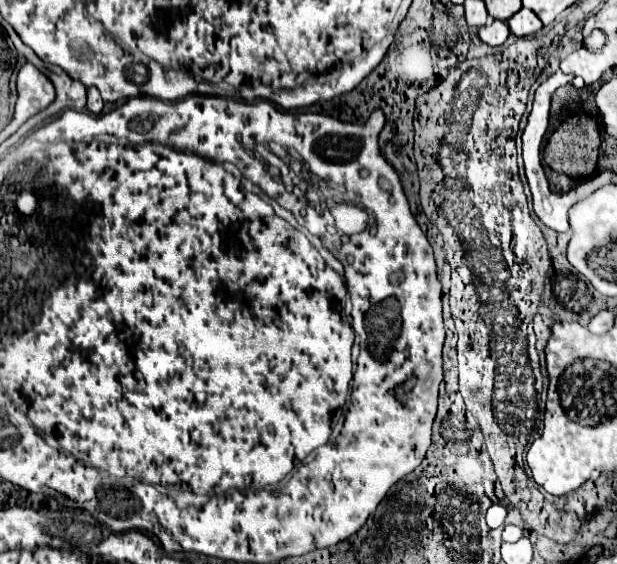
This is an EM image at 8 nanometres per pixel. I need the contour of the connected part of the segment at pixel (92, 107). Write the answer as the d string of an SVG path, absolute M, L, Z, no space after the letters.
M90 87L90 89L88 89L88 105L86 105L86 109L88 109L90 113L94 113L94 115L100 115L102 107L104 107L104 101L102 101L102 97L100 97L100 91L98 91L96 87Z

